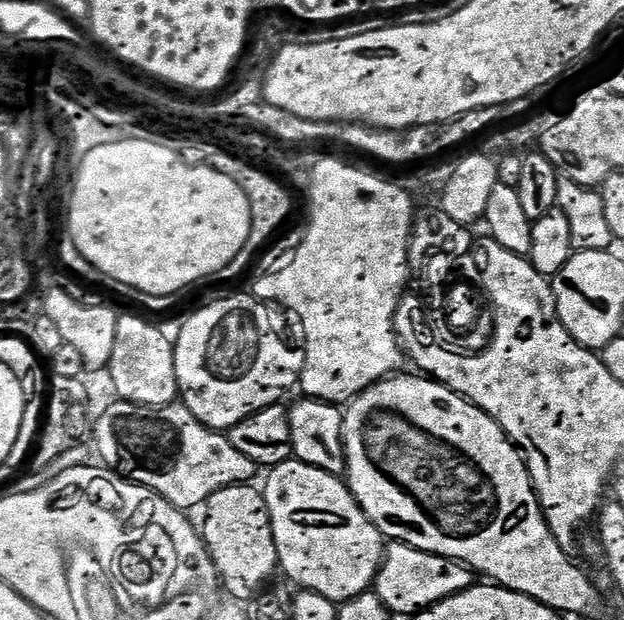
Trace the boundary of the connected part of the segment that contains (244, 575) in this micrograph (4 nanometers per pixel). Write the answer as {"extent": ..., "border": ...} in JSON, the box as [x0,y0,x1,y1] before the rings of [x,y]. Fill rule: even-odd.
{"extent":[202,484,278,600],"border":[[[241,484],[222,488],[208,498],[202,510],[202,537],[208,555],[212,557],[219,577],[228,578],[228,590],[236,600],[251,599],[261,589],[259,586],[278,570],[274,532],[266,500],[263,493],[254,487],[252,484]]]}

